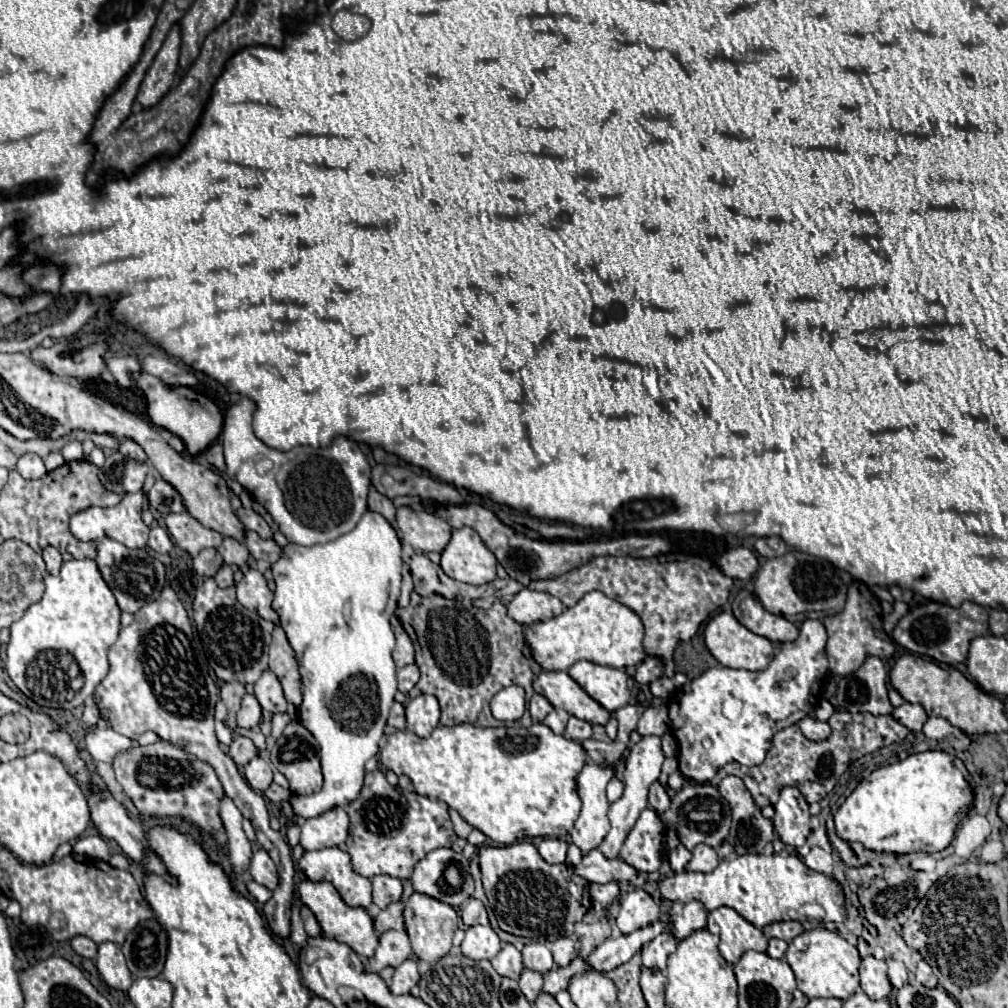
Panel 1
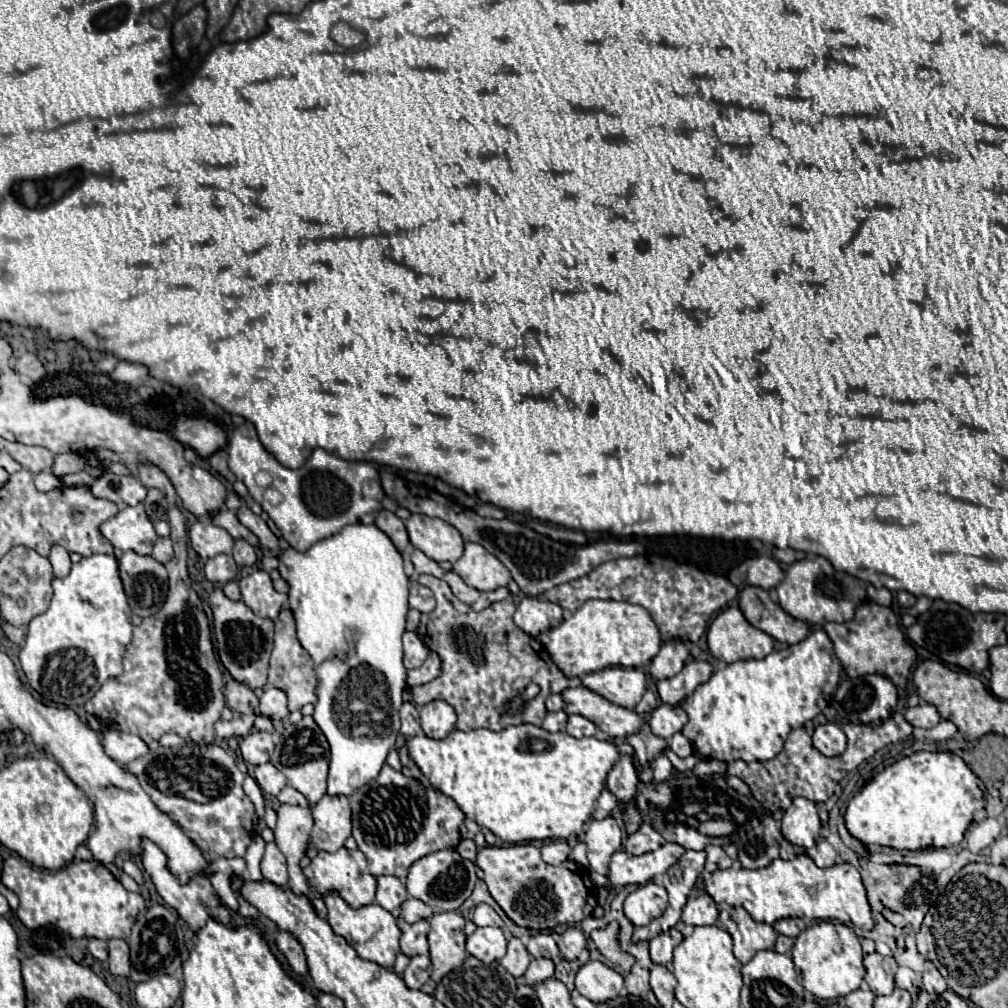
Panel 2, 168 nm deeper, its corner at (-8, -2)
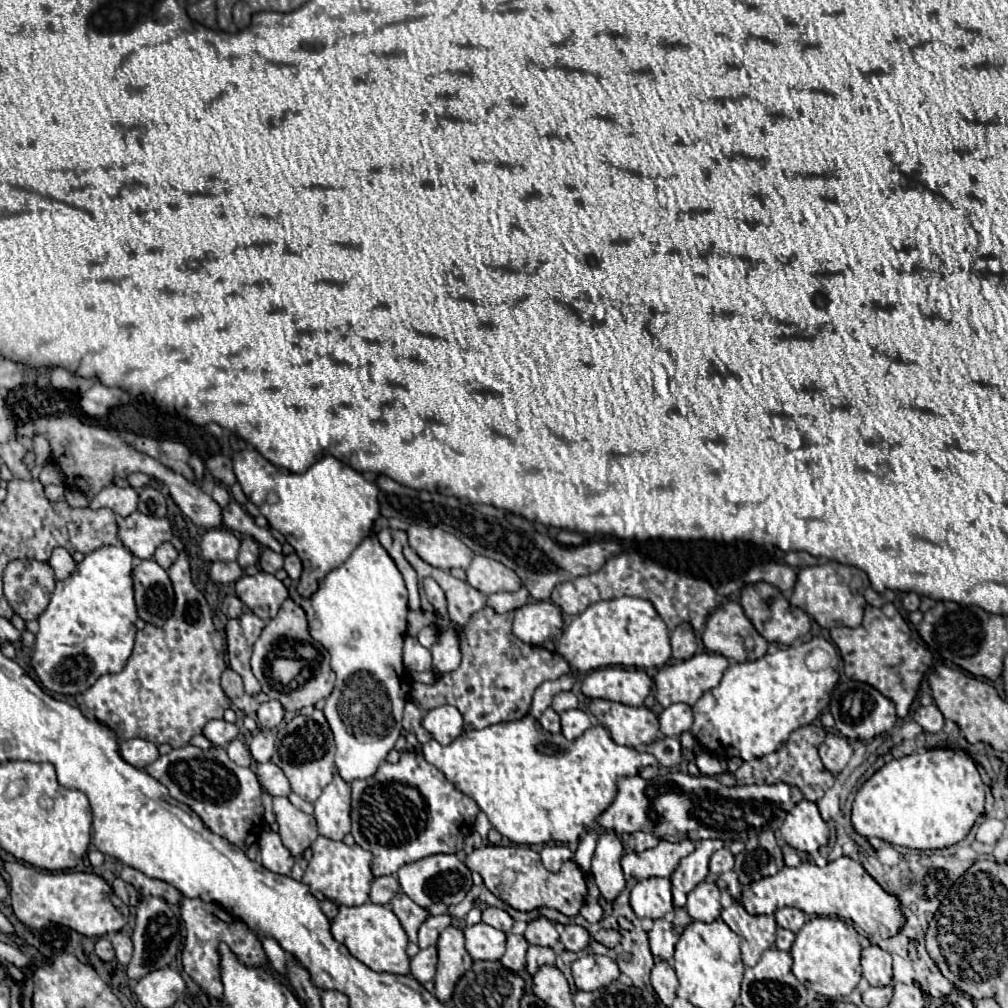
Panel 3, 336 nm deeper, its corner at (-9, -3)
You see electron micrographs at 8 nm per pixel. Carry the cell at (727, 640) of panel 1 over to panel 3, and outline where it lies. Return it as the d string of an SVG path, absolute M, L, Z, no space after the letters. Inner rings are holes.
M725 600L707 620L705 632L703 632L703 644L709 652L715 654L723 654L729 660L735 662L747 662L747 660L757 660L761 656L767 654L767 640L751 626L751 620L745 616L743 608L733 602L733 600Z

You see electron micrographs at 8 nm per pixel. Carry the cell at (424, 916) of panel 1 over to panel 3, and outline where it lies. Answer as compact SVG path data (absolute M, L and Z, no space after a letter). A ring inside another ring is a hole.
M455 926L443 930L437 942L437 950L439 950L439 964L437 964L437 976L433 980L435 996L439 998L439 1002L447 1004L451 1002L455 984L473 966L473 960L463 946L463 932Z

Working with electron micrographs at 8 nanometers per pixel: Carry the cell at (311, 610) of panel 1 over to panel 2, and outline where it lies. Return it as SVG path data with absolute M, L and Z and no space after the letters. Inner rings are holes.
M364 523L348 525L338 535L318 541L304 553L288 547L278 559L278 571L290 587L288 605L296 619L298 641L310 653L318 677L314 721L330 743L328 793L332 797L350 797L380 773L400 731L398 709L406 687L402 633L408 613L408 575L404 573L404 559L382 529Z

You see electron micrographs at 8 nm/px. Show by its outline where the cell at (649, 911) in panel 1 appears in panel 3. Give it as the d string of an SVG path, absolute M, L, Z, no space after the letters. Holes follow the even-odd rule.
M645 878L639 880L637 886L631 890L631 908L639 918L663 918L665 914L673 912L671 900L671 882L669 878Z

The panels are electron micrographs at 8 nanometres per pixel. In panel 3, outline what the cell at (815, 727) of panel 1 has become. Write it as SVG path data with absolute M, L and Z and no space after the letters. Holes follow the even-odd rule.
M827 734L825 742L819 746L819 756L823 760L825 770L829 770L831 774L839 774L849 764L849 760L853 756L853 748L845 738Z

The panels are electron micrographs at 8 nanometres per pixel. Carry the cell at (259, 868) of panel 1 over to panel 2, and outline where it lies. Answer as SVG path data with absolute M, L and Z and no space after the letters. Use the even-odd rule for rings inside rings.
M266 843L266 853L262 857L262 875L270 883L286 889L288 887L288 871L286 871L286 857L276 847L276 843Z

